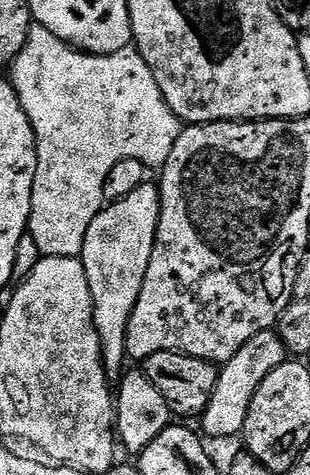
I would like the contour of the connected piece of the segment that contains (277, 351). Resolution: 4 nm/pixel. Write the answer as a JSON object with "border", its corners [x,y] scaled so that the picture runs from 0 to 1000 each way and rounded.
{"border":[[[884,695],[829,701],[829,709],[790,718],[777,735],[735,764],[706,773],[700,794],[700,819],[687,819],[687,836],[674,840],[674,853],[658,861],[648,876],[652,905],[684,916],[694,924],[732,924],[742,916],[781,918],[790,878],[803,878],[803,853],[816,844],[816,827],[881,785],[887,773],[906,771],[929,754],[932,741],[923,726],[900,716]]]}

